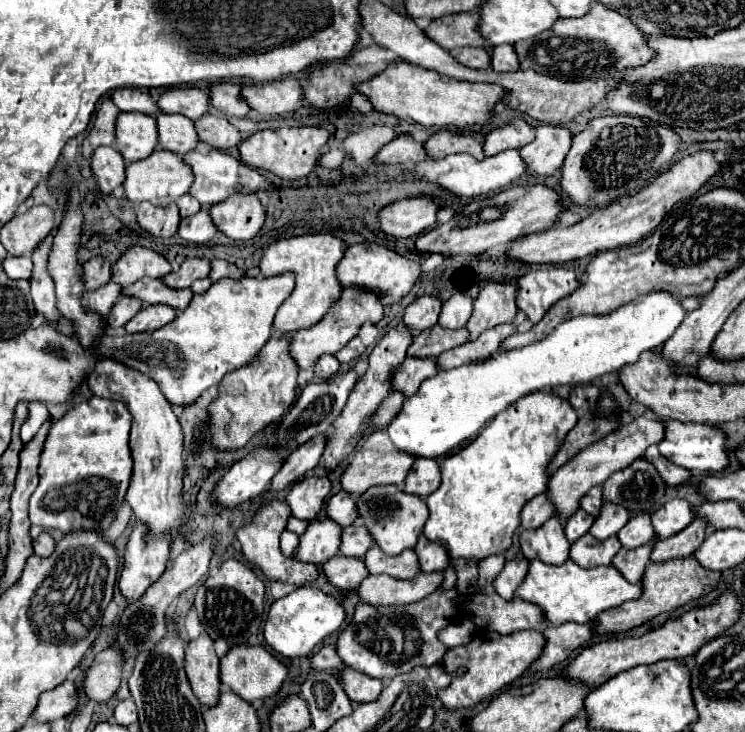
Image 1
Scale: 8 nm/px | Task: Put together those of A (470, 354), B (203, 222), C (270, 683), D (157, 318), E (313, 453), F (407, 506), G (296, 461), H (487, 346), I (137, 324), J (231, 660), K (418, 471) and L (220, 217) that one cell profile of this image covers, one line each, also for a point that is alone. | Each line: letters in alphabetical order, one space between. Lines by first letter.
A H
B
C J
D I
E G
F
K
L

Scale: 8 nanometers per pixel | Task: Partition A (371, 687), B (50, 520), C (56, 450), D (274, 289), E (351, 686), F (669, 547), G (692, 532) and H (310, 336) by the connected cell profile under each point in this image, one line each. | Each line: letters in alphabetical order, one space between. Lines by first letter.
A E
B C
D
F G
H

